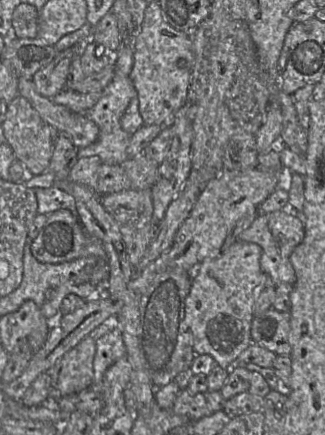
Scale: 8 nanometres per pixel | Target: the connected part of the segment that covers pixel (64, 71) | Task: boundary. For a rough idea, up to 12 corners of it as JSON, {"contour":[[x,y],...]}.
{"contour":[[85,42],[67,48],[33,76],[39,94],[53,98],[67,85]]}

